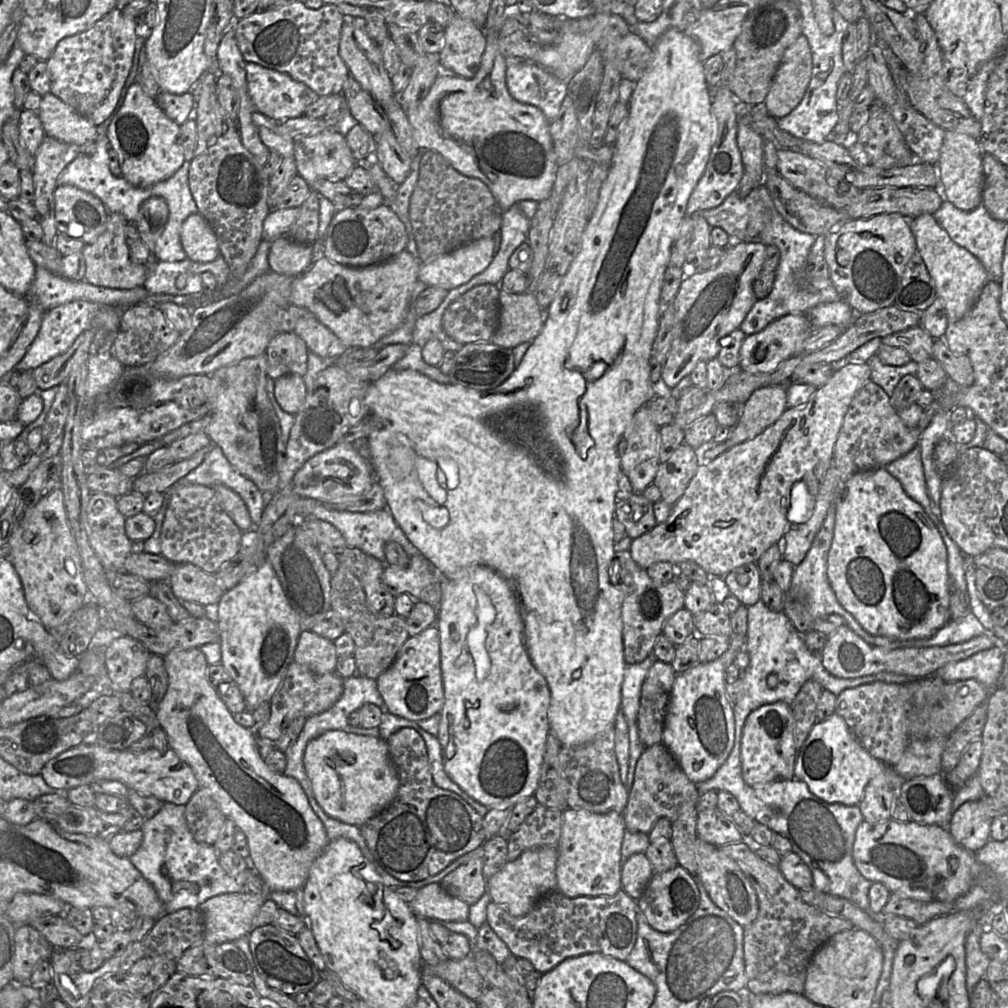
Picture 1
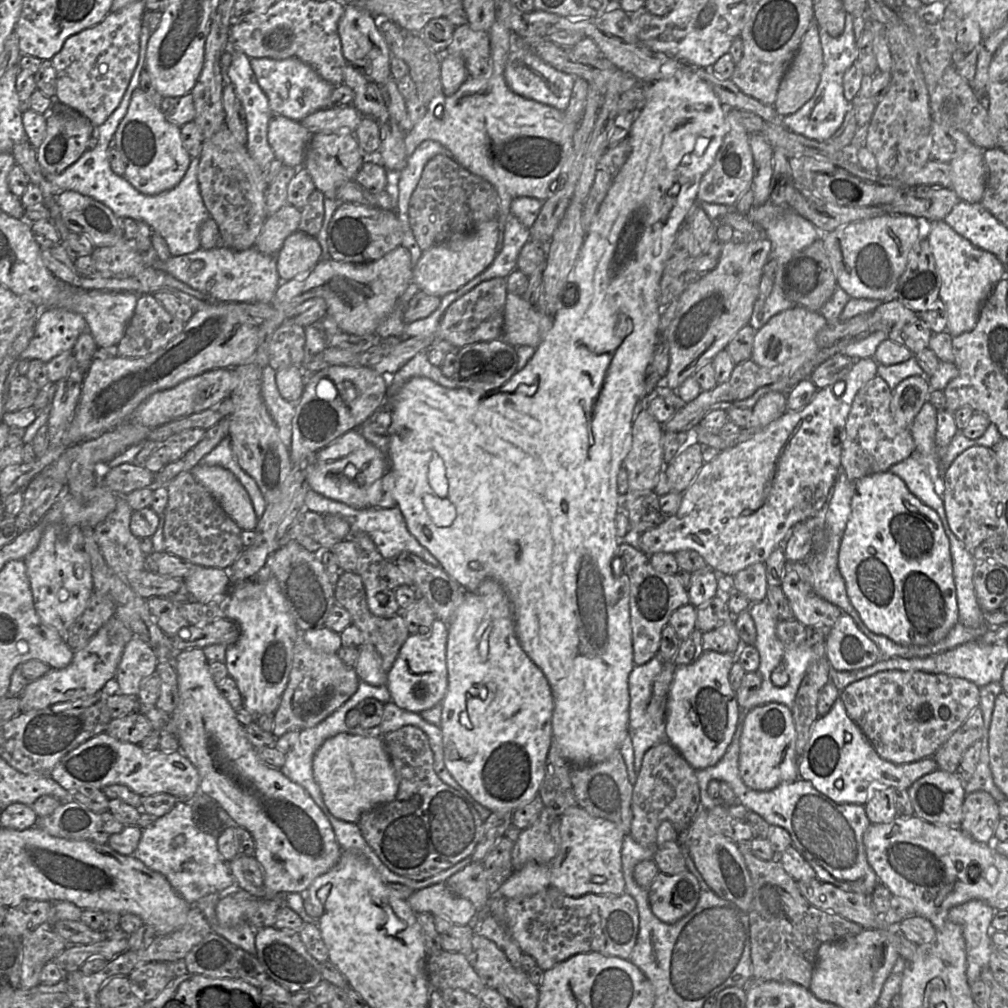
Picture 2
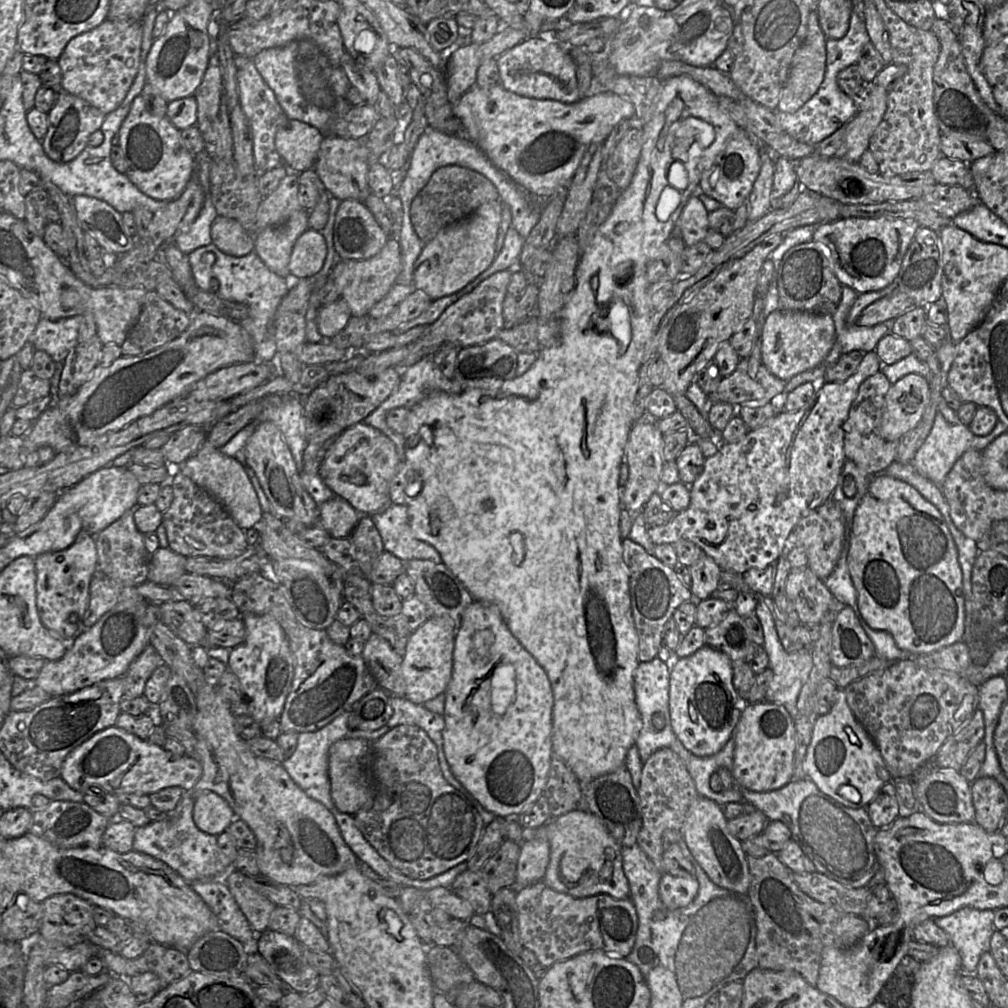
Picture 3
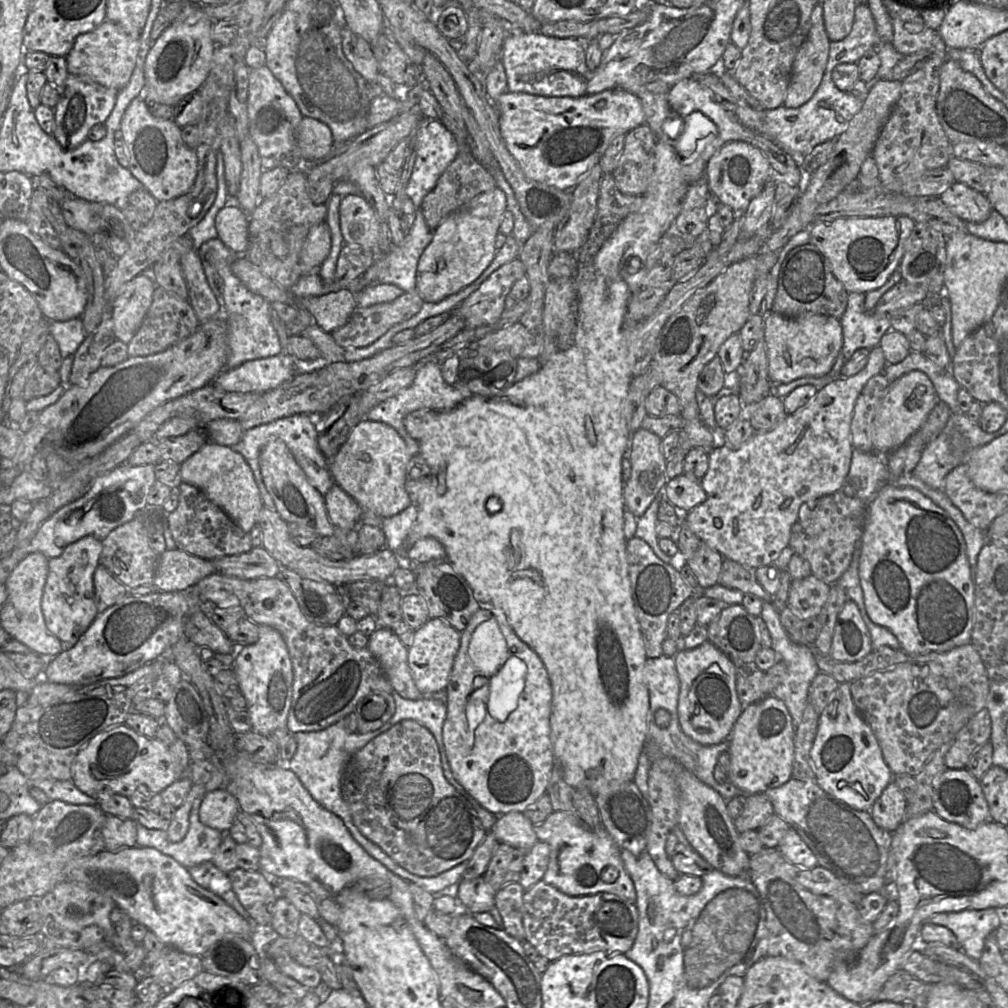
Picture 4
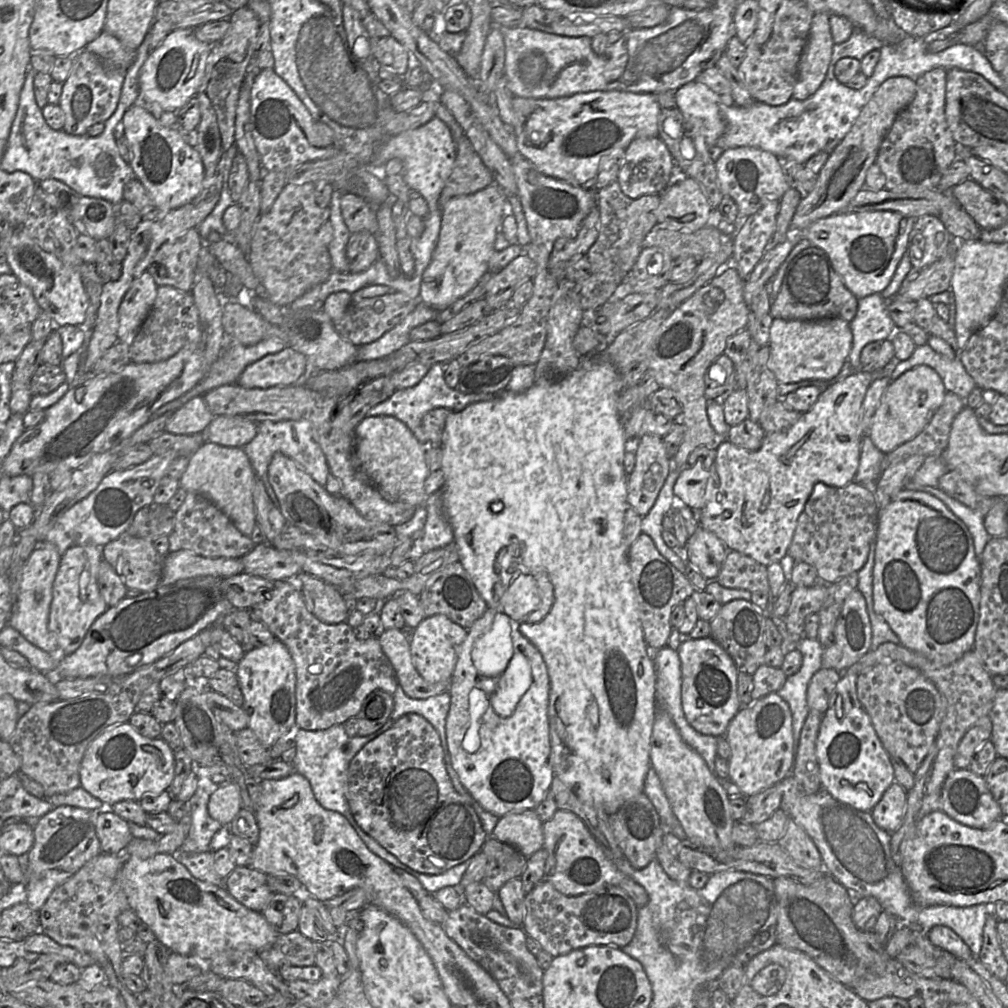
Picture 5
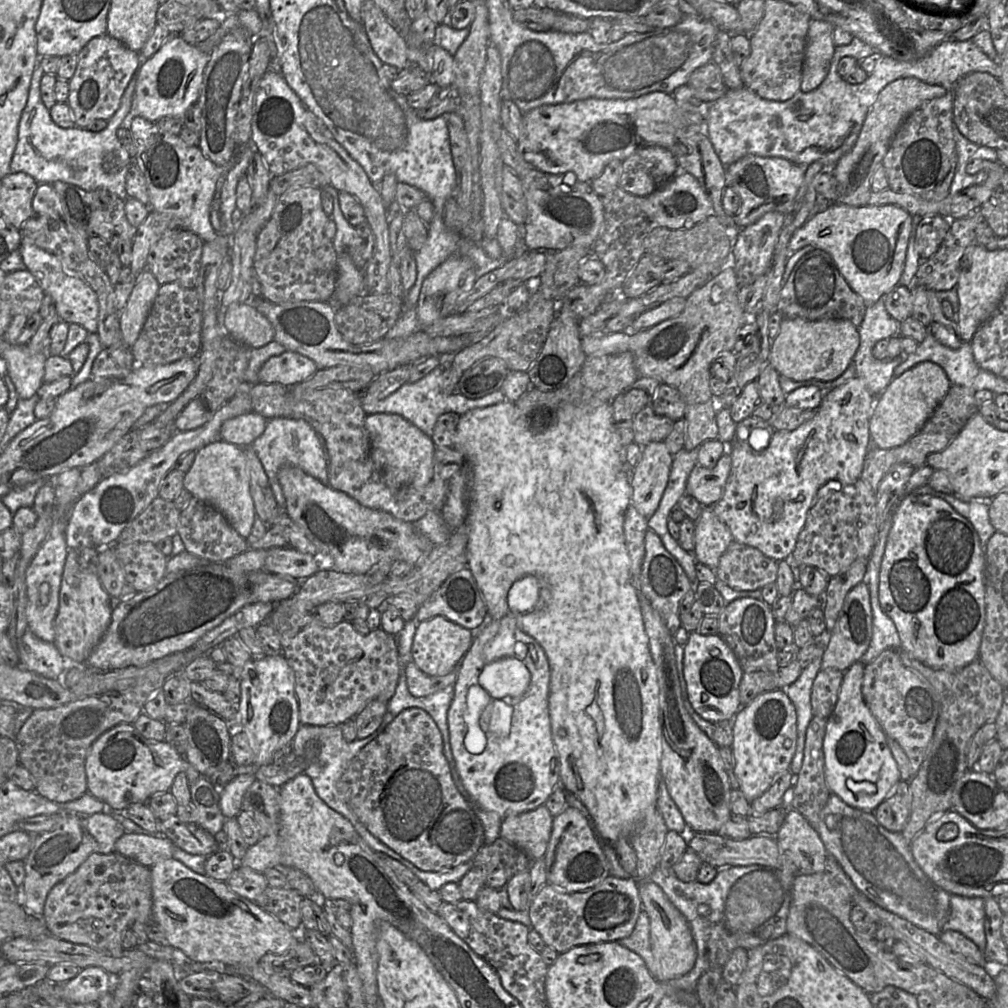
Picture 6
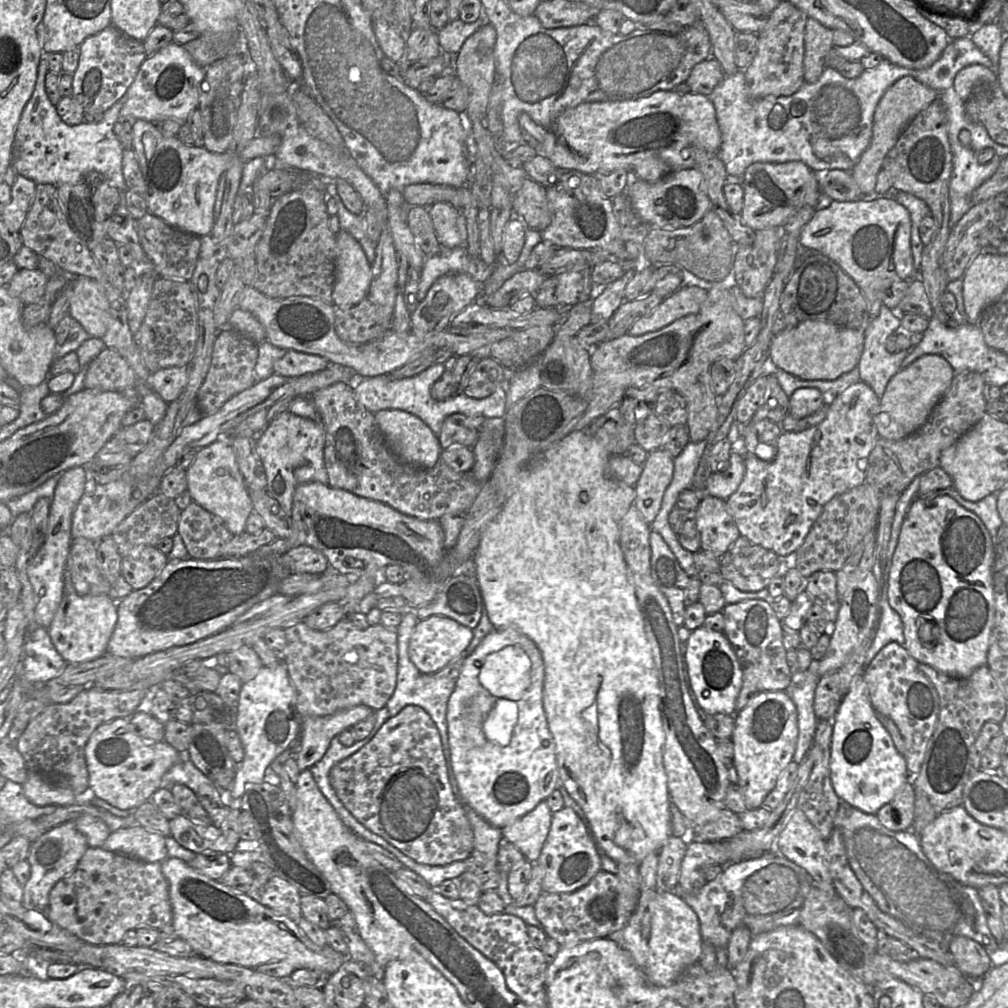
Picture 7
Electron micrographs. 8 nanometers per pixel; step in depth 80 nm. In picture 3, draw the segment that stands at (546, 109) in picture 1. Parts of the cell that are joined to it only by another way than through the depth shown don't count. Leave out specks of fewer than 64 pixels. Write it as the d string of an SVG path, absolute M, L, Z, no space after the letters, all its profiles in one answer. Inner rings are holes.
M539 35L527 38L502 53L497 62L500 84L508 91L528 98L550 99L565 104L581 99L576 77L577 64L567 47L555 39Z

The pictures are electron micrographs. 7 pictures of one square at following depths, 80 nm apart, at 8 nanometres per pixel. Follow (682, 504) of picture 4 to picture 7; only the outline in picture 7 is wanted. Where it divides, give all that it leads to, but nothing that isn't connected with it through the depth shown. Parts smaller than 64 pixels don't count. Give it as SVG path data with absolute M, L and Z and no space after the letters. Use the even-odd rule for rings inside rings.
M742 450L731 452L728 467L708 477L703 494L726 500L739 487L745 475L745 460Z

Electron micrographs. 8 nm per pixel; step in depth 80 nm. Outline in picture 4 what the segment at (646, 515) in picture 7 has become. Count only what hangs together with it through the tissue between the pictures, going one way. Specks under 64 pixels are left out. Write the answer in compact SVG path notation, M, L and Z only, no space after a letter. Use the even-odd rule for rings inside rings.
M639 428L629 439L629 446L624 451L624 457L631 460L631 475L624 484L623 498L625 509L631 511L637 518L642 516L653 500L663 494L663 487L669 480L666 472L667 460L662 451L662 438L655 433Z

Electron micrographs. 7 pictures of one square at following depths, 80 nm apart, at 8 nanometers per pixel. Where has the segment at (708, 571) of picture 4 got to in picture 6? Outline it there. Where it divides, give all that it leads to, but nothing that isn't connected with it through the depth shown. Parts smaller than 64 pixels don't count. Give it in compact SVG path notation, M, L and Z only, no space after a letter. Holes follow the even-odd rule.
M703 506L695 529L693 555L697 563L715 570L722 554L734 541L727 525L715 514L712 506Z

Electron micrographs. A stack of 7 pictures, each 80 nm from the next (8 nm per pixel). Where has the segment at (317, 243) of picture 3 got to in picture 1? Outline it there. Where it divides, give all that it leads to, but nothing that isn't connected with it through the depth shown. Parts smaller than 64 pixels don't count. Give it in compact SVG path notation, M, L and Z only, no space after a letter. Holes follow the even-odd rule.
M285 236L270 243L268 263L275 273L295 278L305 273L315 260L312 244L300 244Z

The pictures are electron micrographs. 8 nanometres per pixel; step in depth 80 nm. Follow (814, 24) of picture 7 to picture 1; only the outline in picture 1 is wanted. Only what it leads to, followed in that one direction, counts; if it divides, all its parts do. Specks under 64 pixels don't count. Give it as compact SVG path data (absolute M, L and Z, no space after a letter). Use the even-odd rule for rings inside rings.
M801 35L785 50L762 105L770 116L783 118L799 105L808 88L812 68L811 49L807 38Z

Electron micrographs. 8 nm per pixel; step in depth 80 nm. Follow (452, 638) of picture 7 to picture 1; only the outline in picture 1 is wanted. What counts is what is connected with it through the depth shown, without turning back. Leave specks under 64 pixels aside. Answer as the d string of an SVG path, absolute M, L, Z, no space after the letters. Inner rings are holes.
M436 624L417 635L409 636L392 664L376 678L377 690L384 701L384 710L412 721L427 719L440 713L443 702L443 681L440 669L440 637Z

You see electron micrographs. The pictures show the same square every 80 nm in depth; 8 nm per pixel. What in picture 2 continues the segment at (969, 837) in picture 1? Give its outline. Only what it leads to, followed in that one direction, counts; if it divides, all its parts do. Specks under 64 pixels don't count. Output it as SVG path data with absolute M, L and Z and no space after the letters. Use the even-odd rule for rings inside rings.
M985 791L967 794L962 806L962 821L959 828L973 840L992 843L999 821L998 802Z

